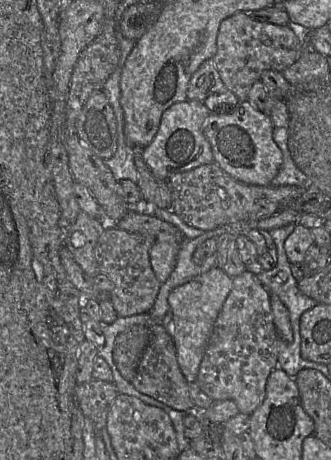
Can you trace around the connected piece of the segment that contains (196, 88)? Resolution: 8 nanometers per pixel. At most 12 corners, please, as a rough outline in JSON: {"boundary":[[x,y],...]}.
{"boundary":[[212,58],[190,78],[187,98],[226,91]]}

